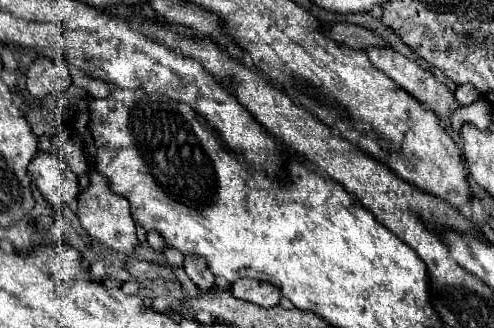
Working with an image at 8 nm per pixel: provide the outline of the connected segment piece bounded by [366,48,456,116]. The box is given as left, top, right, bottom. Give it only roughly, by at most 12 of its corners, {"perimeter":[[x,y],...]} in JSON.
{"perimeter":[[368,48],[370,62],[438,116],[454,92],[396,50]]}

